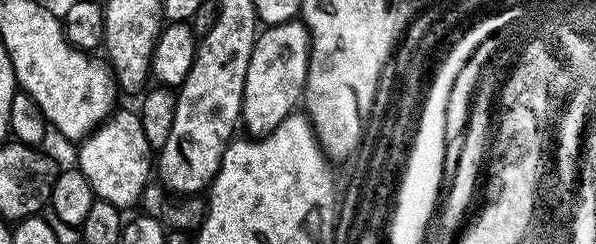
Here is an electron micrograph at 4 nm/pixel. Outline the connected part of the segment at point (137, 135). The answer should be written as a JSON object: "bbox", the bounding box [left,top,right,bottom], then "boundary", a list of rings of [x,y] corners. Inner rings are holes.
{"bbox":[79,111,154,210],"boundary":[[[113,111],[104,123],[79,141],[80,173],[90,182],[92,193],[97,200],[110,202],[121,210],[127,210],[131,204],[139,205],[144,189],[149,187],[148,175],[154,172],[154,149],[146,142],[142,122],[135,111]]]}

